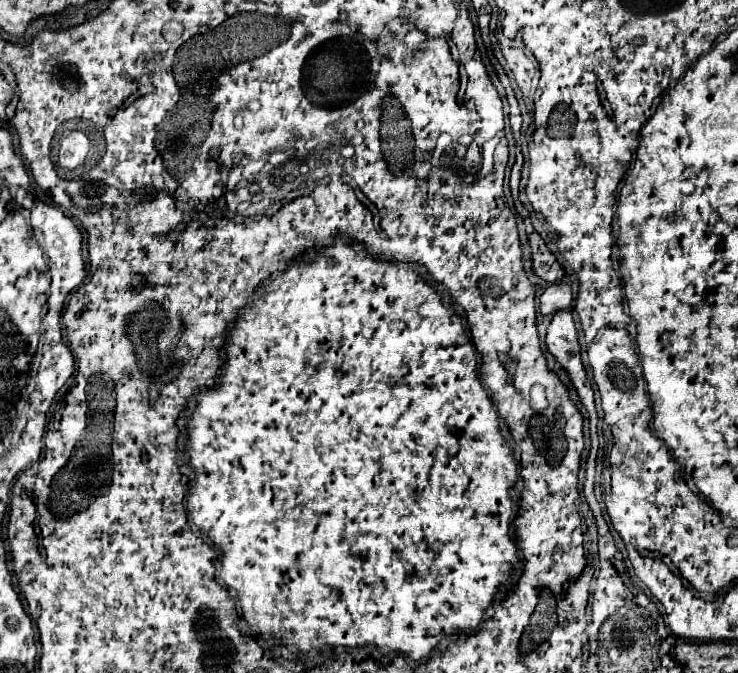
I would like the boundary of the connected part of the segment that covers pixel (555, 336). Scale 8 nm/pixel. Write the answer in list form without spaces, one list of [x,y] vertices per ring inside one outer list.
[[[565,309],[565,311],[557,311],[557,313],[555,313],[555,317],[553,317],[553,321],[551,321],[549,329],[547,329],[545,345],[547,345],[547,351],[555,357],[555,361],[565,369],[565,373],[567,373],[571,385],[575,387],[575,391],[577,391],[577,395],[579,395],[579,399],[581,399],[581,405],[587,409],[587,415],[589,415],[591,449],[589,451],[589,457],[587,457],[587,469],[585,469],[585,485],[583,485],[583,493],[585,493],[585,499],[587,499],[587,503],[589,503],[589,507],[591,507],[591,511],[593,511],[593,515],[595,515],[595,521],[597,521],[598,546],[600,550],[603,546],[613,541],[613,535],[611,535],[611,531],[609,531],[605,519],[603,519],[602,509],[599,507],[595,495],[593,495],[593,485],[595,485],[595,479],[593,479],[593,477],[595,477],[595,457],[597,457],[599,449],[599,439],[597,434],[599,417],[595,405],[593,405],[593,389],[591,389],[591,383],[589,383],[589,379],[587,379],[587,375],[585,375],[585,369],[583,369],[583,365],[581,365],[579,343],[577,343],[577,329],[575,329],[575,323],[573,323],[573,317],[571,317],[571,311],[569,311],[569,309]]]

